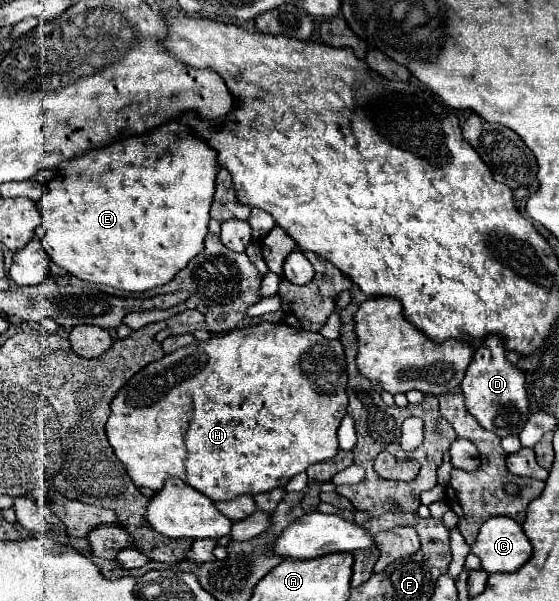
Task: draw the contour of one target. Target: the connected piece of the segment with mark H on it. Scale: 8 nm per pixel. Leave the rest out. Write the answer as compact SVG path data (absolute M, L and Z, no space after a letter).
M262 321L258 325L248 325L244 329L232 331L226 337L212 337L208 341L196 341L192 345L186 345L182 349L176 349L174 353L164 355L158 361L148 363L138 375L134 375L112 399L110 407L110 419L106 423L106 435L108 441L116 453L116 457L124 463L130 479L136 487L148 487L154 493L162 489L166 477L178 477L190 487L198 489L212 501L230 501L238 495L256 495L272 491L274 487L284 487L294 475L308 469L312 463L326 461L336 455L338 451L338 437L336 431L340 427L342 417L346 415L348 395L346 395L346 361L344 361L344 349L338 339L326 339L320 333L312 333L300 327L290 327L284 323L270 323Z

